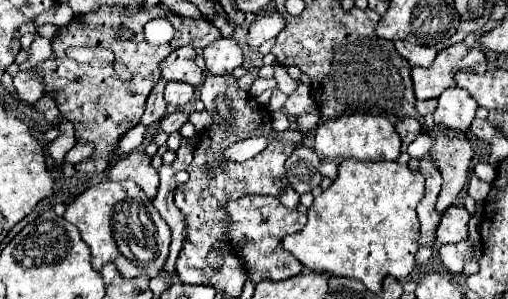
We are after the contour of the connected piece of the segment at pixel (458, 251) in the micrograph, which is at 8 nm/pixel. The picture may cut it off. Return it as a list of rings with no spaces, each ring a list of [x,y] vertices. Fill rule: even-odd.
[[[475,216],[475,220],[471,218],[469,220],[469,238],[465,242],[459,242],[459,244],[443,244],[439,248],[439,258],[443,262],[443,266],[453,272],[453,274],[461,274],[463,272],[463,266],[467,260],[473,258],[473,246],[479,244],[479,224],[481,224],[481,218]]]

